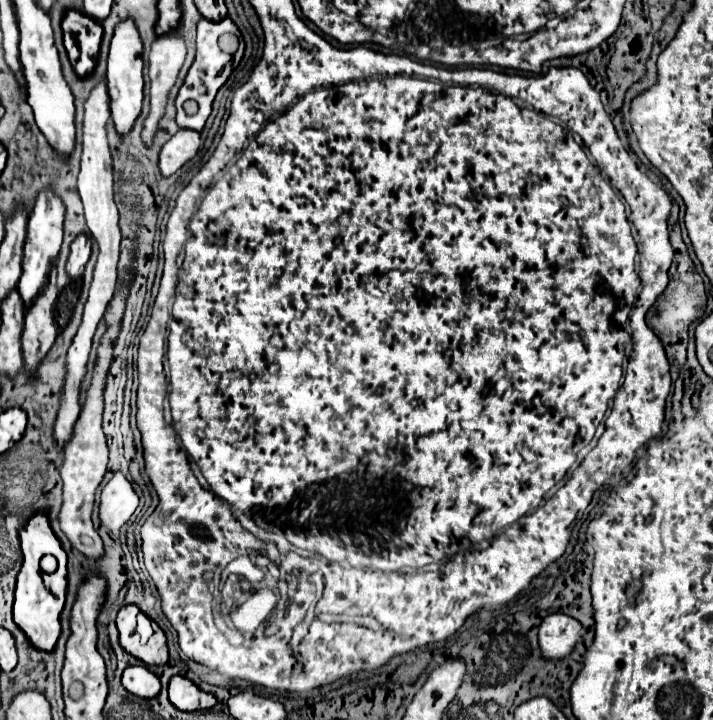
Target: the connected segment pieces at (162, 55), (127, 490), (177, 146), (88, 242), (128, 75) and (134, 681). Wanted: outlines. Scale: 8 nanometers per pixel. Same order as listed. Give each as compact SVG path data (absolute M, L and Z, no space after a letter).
M176 32L176 36L164 36L164 40L154 40L150 50L150 114L146 116L142 126L142 142L146 146L152 146L158 122L166 112L168 94L178 78L184 58L186 46L182 32Z
M122 472L102 488L100 494L100 520L112 532L118 532L138 508L138 494Z
M180 128L164 146L160 152L160 172L164 176L172 176L176 170L180 170L190 158L196 156L200 150L200 132Z
M90 234L76 236L76 240L72 242L72 252L70 252L68 264L66 264L66 270L68 270L68 274L72 278L82 276L84 266L86 266L88 258L90 258L90 252L92 252L92 238L90 238Z
M126 18L124 22L118 22L114 28L114 36L110 42L110 54L108 54L108 92L110 92L110 110L114 116L114 126L118 134L126 134L134 120L140 116L142 98L144 98L144 80L142 80L142 40L138 36L138 30L132 22L132 18Z
M128 666L122 674L122 686L140 698L154 698L160 692L160 680L146 666Z

